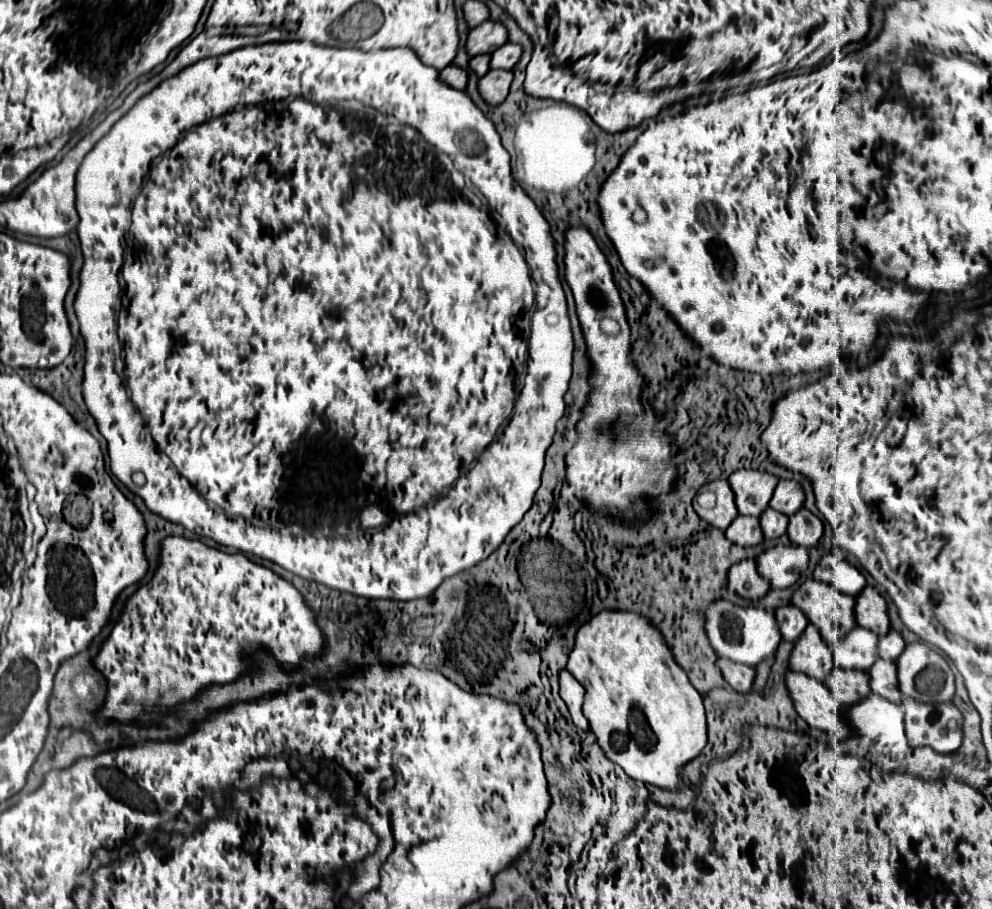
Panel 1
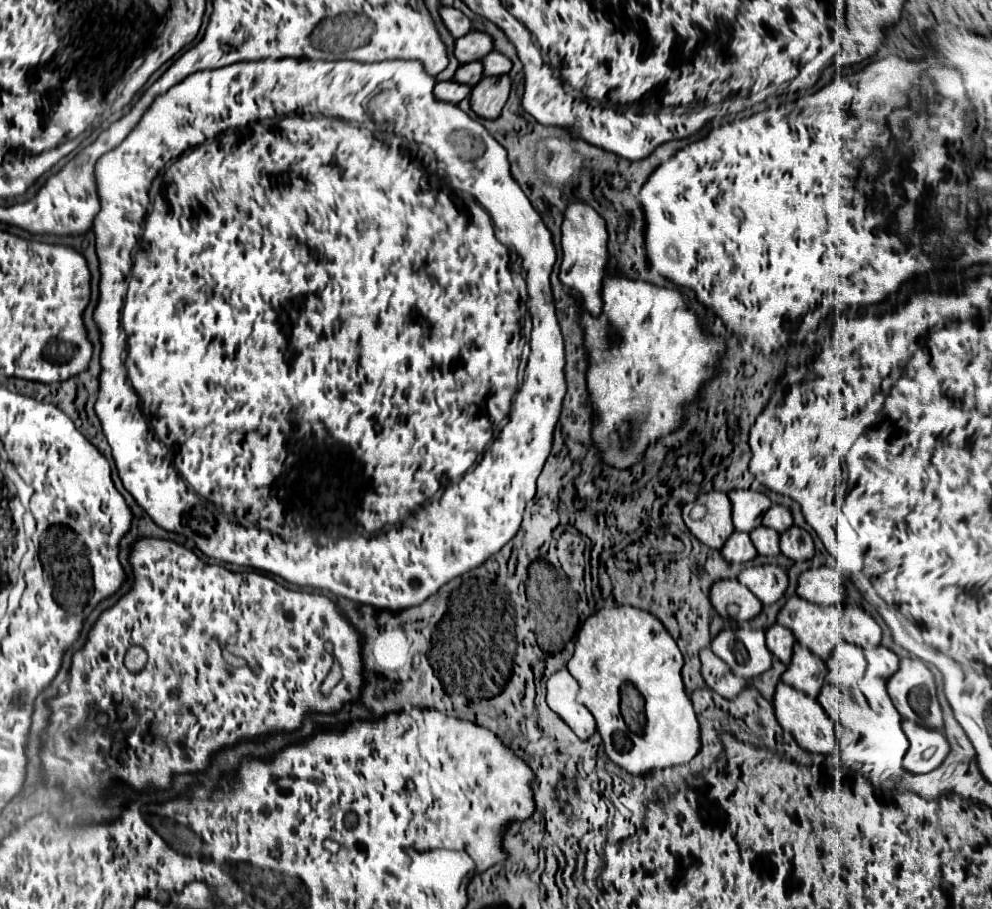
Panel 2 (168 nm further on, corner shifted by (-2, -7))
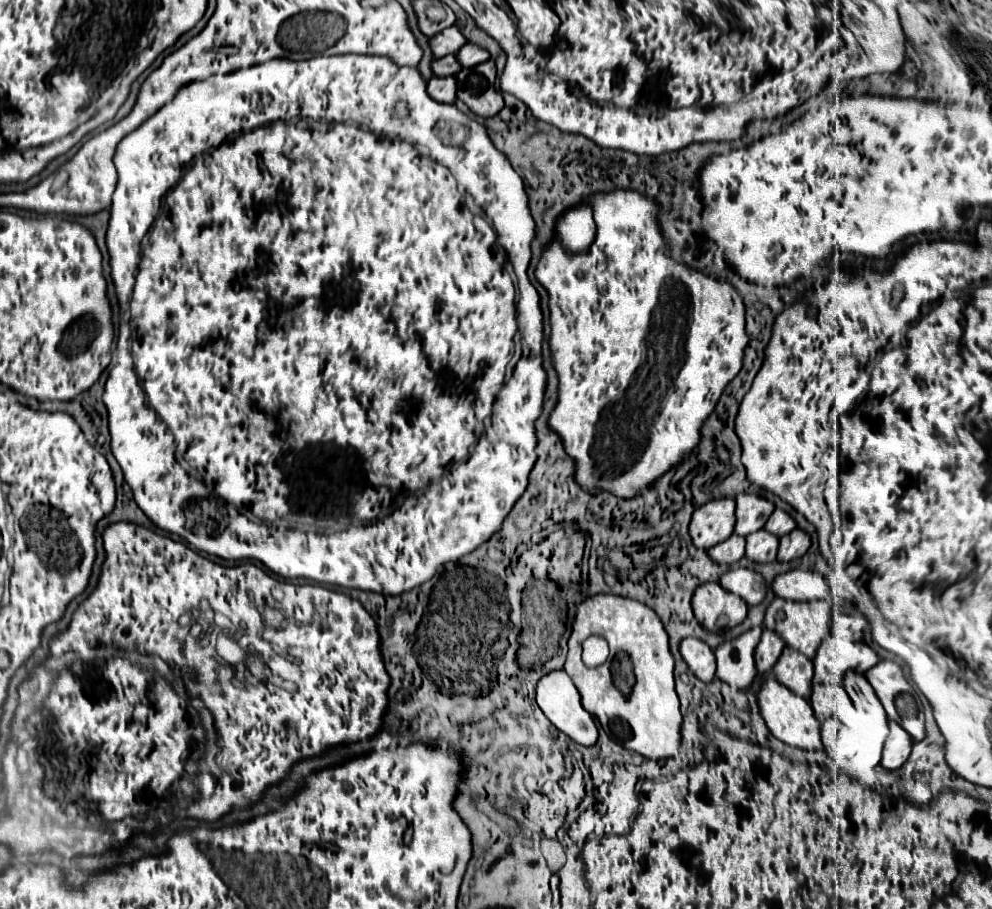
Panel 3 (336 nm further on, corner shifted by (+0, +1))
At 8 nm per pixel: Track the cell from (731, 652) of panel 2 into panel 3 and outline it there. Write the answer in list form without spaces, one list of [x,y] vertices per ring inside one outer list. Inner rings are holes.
[[[751,628],[741,636],[727,640],[717,646],[717,678],[735,686],[739,690],[747,690],[757,676],[755,668],[755,648],[761,638],[761,628]]]

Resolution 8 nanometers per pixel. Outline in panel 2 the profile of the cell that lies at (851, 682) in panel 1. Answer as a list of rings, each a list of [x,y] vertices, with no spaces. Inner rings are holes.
[[[825,684],[825,686],[821,688],[821,694],[819,694],[817,700],[819,700],[819,704],[821,704],[825,710],[831,712],[831,706],[839,704],[839,698],[843,698],[843,696],[839,696],[839,690],[837,690],[835,686]]]

